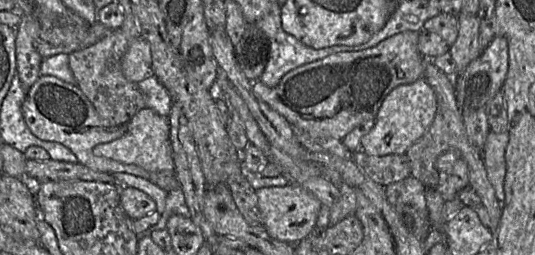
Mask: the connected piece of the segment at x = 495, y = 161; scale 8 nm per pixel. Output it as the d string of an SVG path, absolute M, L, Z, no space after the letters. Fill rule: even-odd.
M490 131L481 149L487 177L500 203L504 200L504 178L506 174L505 151L508 142L508 132L495 133Z

